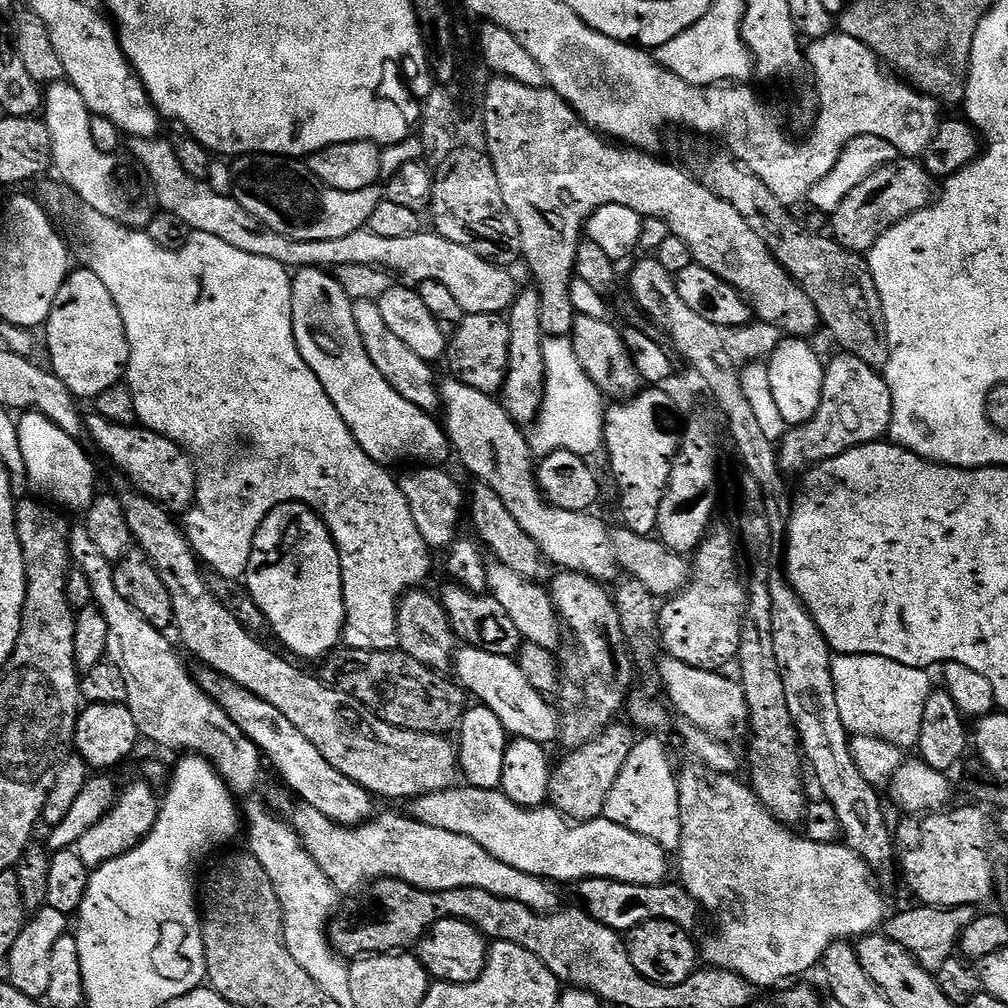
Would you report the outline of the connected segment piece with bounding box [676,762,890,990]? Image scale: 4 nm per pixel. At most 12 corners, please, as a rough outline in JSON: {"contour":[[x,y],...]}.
{"contour":[[680,768],[705,965],[783,985],[890,915],[866,861]]}

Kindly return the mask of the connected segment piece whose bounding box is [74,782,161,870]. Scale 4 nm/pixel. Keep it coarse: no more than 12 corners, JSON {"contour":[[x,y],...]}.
{"contour":[[148,782],[117,795],[74,851],[88,869],[134,850],[161,801]]}

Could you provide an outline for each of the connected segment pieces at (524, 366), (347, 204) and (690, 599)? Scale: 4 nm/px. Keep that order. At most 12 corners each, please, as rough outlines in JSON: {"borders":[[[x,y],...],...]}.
{"borders":[[[521,287],[506,313],[510,362],[502,403],[535,425],[544,401],[540,291]],[[237,156],[232,194],[298,242],[367,228],[379,183],[331,188],[287,156]],[[713,527],[658,608],[664,652],[698,670],[738,654],[748,590]]]}

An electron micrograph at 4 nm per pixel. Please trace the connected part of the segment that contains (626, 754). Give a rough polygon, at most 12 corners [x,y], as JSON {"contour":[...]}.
{"contour":[[609,724],[551,769],[547,803],[569,820],[603,817],[633,729]]}

